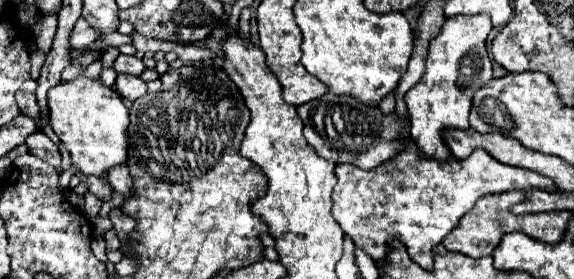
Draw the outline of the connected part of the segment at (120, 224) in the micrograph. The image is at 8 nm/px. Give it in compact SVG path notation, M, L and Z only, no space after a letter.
M111 208L111 210L109 210L109 220L113 222L113 228L115 228L119 240L121 240L121 242L127 242L127 236L129 236L129 232L135 228L137 222L135 222L133 218L125 216L119 208Z

